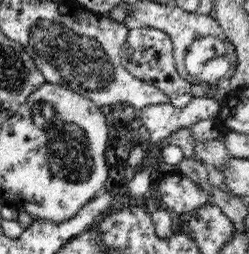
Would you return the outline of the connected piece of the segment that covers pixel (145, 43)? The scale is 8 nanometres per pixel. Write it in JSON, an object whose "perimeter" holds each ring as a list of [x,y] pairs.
{"perimeter":[[[141,25],[130,27],[127,41],[121,52],[121,61],[124,68],[136,78],[157,86],[164,94],[168,95],[168,102],[172,103],[172,106],[183,109],[189,103],[190,98],[194,98],[193,94],[191,94],[193,83],[189,83],[186,79],[180,77],[178,71],[176,71],[174,57],[172,56],[172,38],[166,32]]]}

